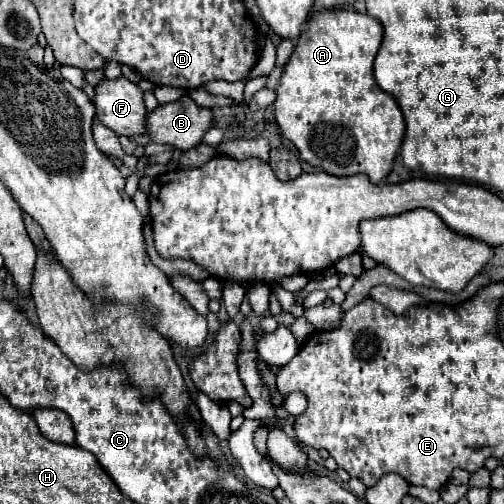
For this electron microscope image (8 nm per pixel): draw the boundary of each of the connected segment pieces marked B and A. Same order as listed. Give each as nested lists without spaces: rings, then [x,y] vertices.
[[[189,94],[161,104],[147,114],[147,136],[151,142],[171,144],[179,150],[195,148],[201,136],[211,128],[211,110],[197,106]]]
[[[345,8],[313,12],[307,20],[305,34],[299,36],[293,54],[283,70],[273,110],[275,122],[281,134],[297,146],[301,158],[307,164],[325,170],[327,174],[365,174],[369,180],[381,182],[393,168],[393,158],[405,134],[405,122],[395,98],[383,92],[373,78],[373,60],[377,56],[381,40],[383,26],[377,18]]]

